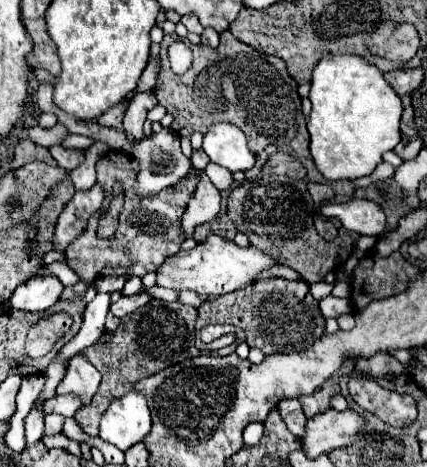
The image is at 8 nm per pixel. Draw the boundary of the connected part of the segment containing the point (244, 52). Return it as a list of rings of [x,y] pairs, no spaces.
[[[225,30],[217,48],[209,48],[205,44],[189,44],[193,50],[193,64],[185,74],[177,76],[173,74],[167,60],[167,44],[169,42],[165,36],[161,42],[161,72],[153,94],[157,96],[159,104],[175,116],[171,124],[175,134],[207,134],[211,124],[227,120],[237,124],[247,134],[249,148],[255,154],[275,144],[275,140],[287,140],[297,156],[311,158],[309,132],[301,112],[297,82],[287,74],[283,60],[253,50],[251,46],[239,42],[229,30]]]

